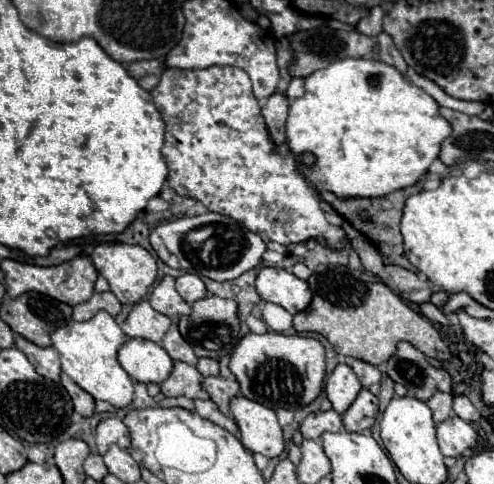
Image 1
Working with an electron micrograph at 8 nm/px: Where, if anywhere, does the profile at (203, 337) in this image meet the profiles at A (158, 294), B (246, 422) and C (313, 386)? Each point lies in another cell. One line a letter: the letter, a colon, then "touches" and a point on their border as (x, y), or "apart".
A: touches (185, 315)
B: apart
C: touches (236, 345)

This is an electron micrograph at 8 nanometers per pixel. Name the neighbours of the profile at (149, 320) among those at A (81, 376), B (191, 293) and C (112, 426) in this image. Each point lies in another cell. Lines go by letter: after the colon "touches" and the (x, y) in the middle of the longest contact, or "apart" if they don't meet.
A: touches (123, 332)
B: apart
C: apart

